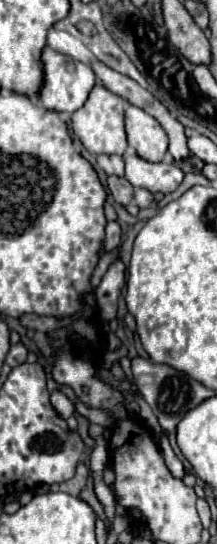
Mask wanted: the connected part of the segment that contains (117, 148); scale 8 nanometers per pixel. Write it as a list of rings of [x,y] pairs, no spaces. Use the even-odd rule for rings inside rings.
[[[94,86],[86,104],[72,114],[72,130],[80,138],[84,148],[94,156],[124,154],[128,148],[124,132],[124,100],[108,92],[104,86]]]

